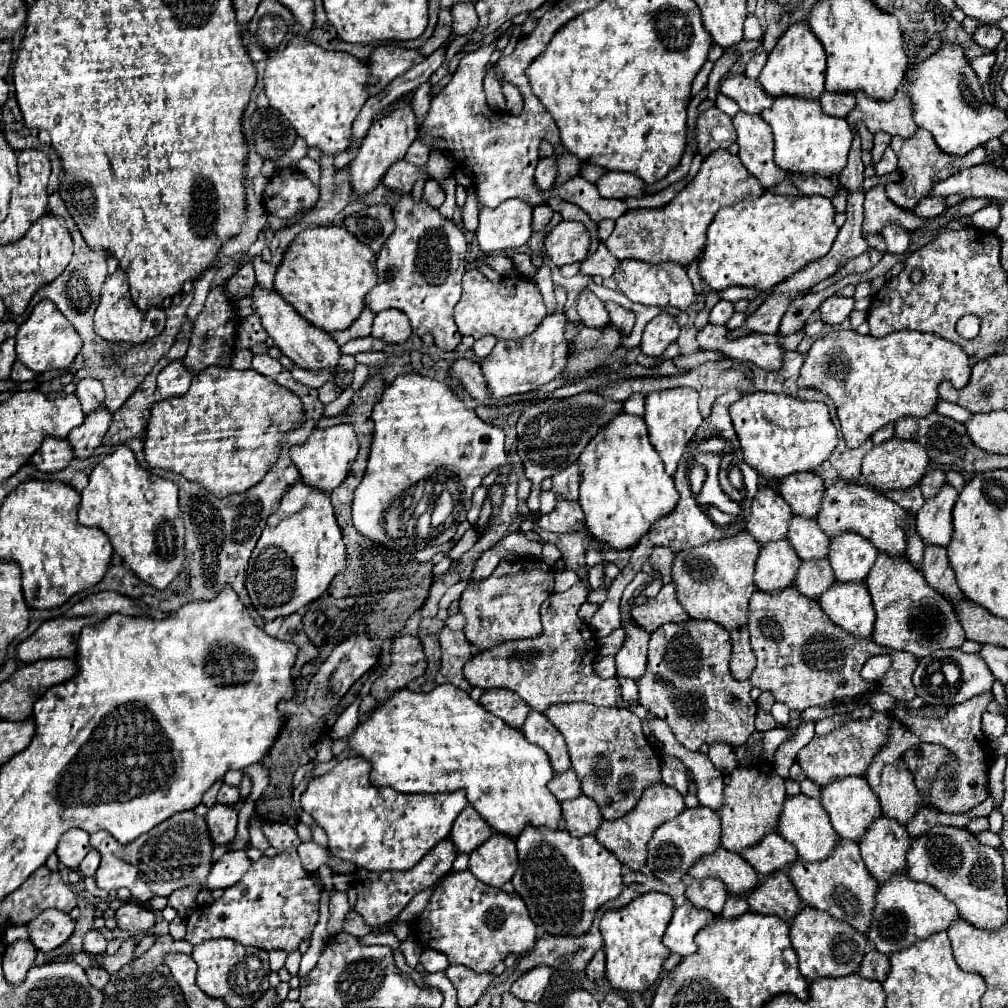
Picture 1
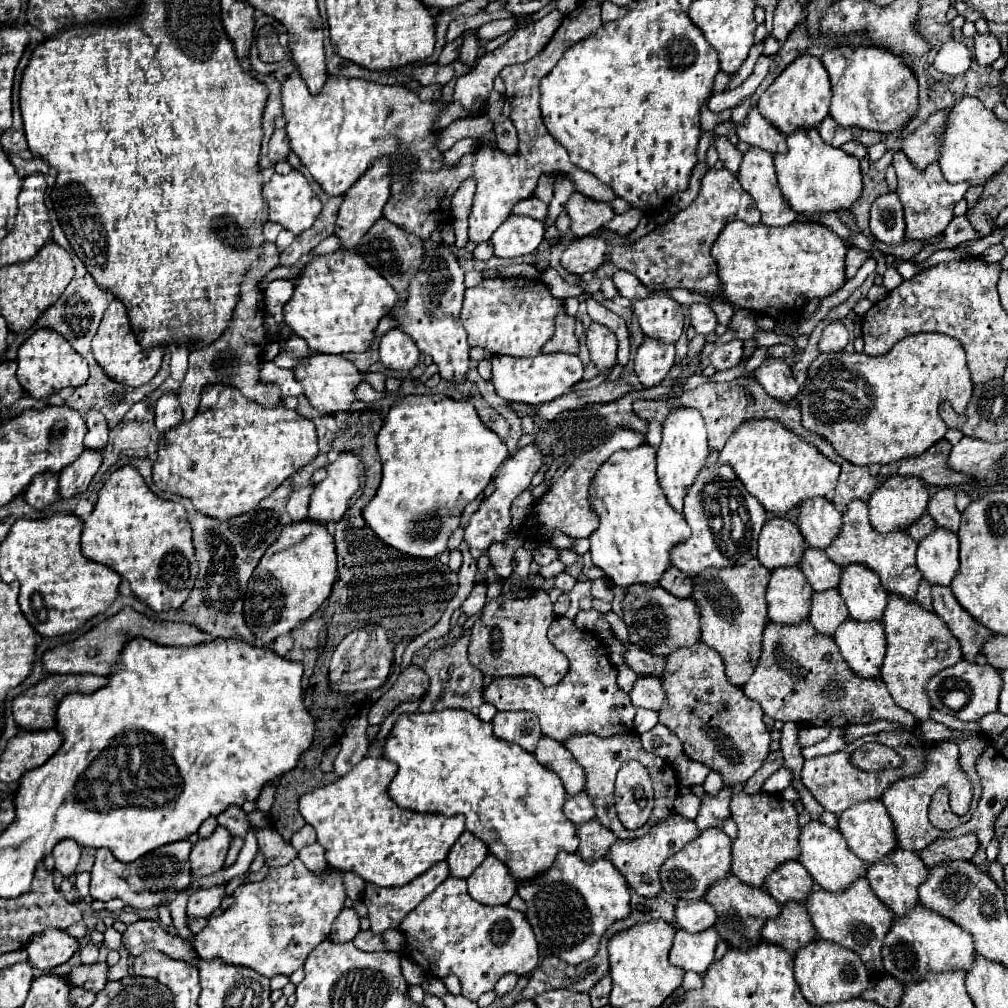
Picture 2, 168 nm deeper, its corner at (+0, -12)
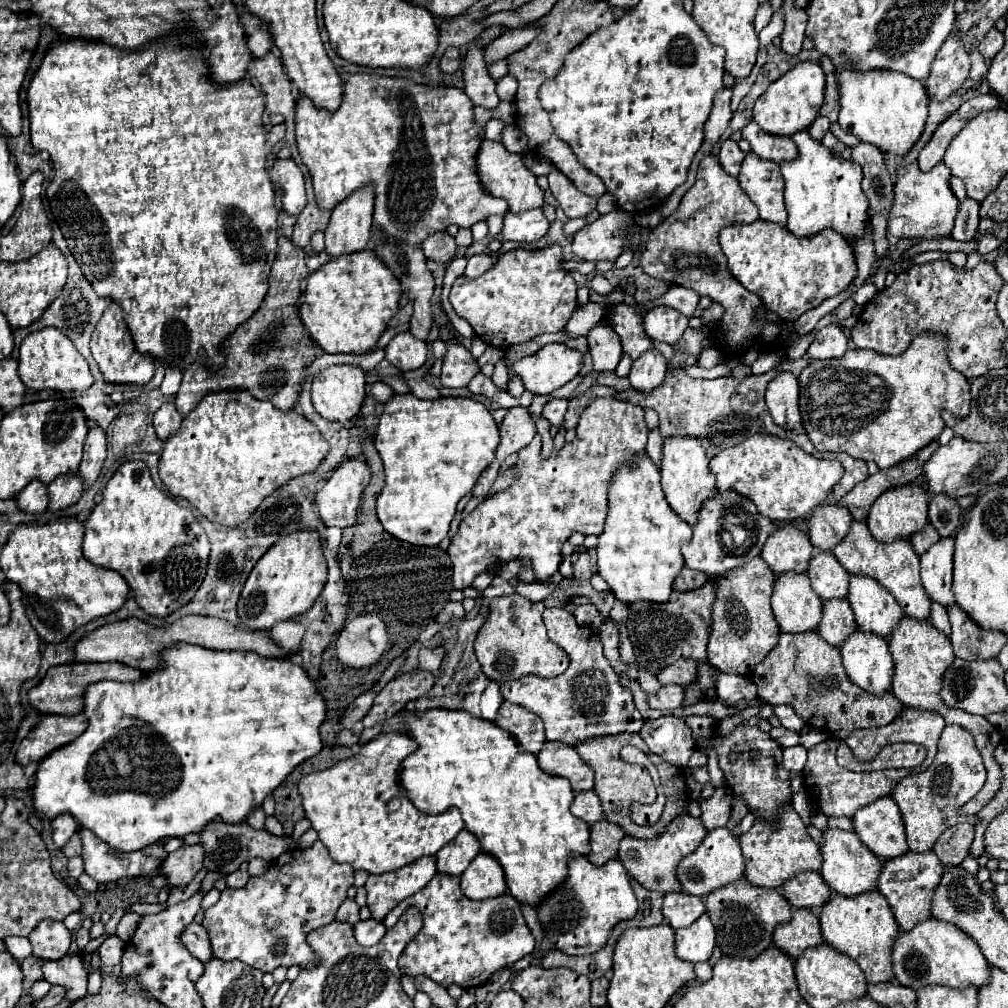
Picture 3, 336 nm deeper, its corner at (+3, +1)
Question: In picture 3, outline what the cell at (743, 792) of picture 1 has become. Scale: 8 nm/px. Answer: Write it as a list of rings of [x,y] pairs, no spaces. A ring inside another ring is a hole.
[[[792,807],[786,809],[786,813],[782,813],[782,817],[774,821],[774,825],[766,825],[766,821],[758,821],[756,817],[756,825],[740,837],[740,847],[746,861],[746,879],[756,887],[778,889],[798,873],[820,871],[822,867],[820,849],[808,835],[802,819]]]

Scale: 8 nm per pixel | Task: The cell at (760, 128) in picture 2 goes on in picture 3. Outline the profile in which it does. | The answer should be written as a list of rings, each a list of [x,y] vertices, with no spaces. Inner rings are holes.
[[[752,121],[744,127],[742,137],[752,145],[752,151],[766,161],[780,165],[782,161],[798,159],[798,147],[790,137],[770,137],[768,133],[762,133],[762,129],[758,129],[758,125]]]

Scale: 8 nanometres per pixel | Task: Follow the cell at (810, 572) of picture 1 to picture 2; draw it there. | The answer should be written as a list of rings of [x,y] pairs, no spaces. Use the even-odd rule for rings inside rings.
[[[825,590],[825,592],[813,592],[811,596],[811,612],[809,622],[819,630],[821,634],[833,636],[833,630],[849,616],[847,606],[839,594],[839,590]]]

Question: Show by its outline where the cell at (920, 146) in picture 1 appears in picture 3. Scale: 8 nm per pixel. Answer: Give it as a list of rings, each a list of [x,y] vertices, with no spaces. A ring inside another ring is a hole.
[[[918,163],[898,167],[898,179],[894,187],[894,205],[888,217],[888,241],[896,245],[900,239],[940,239],[950,237],[954,217],[958,213],[958,199],[950,185],[950,171],[944,163],[938,163],[930,173],[922,173]]]

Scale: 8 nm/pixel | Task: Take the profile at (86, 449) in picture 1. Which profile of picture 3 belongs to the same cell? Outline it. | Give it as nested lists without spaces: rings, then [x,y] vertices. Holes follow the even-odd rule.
[[[78,473],[74,477],[58,477],[48,485],[50,511],[62,511],[74,505],[82,497],[82,481],[78,481]]]

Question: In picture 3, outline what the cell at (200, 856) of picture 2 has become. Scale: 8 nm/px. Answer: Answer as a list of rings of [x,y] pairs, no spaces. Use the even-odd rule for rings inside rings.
[[[192,845],[180,847],[178,851],[170,853],[160,867],[160,875],[166,877],[170,887],[180,887],[188,885],[200,869],[202,869],[202,849],[198,849],[198,845]]]

